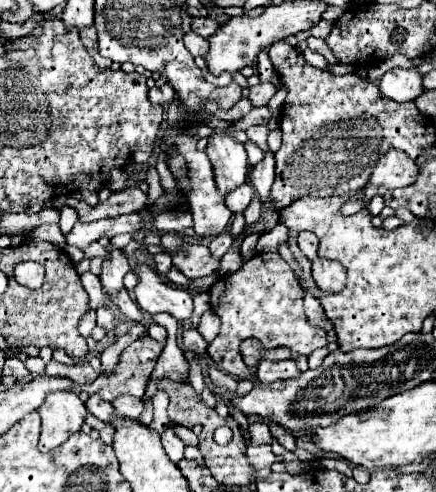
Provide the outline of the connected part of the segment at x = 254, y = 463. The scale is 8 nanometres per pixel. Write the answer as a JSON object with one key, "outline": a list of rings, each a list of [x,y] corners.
{"outline":[[[249,445],[249,449],[247,449],[247,459],[249,459],[249,465],[251,465],[255,471],[259,471],[259,469],[263,469],[263,467],[269,467],[269,465],[275,461],[275,455],[273,455],[273,451],[271,451],[269,445],[259,445],[259,447]]]}

